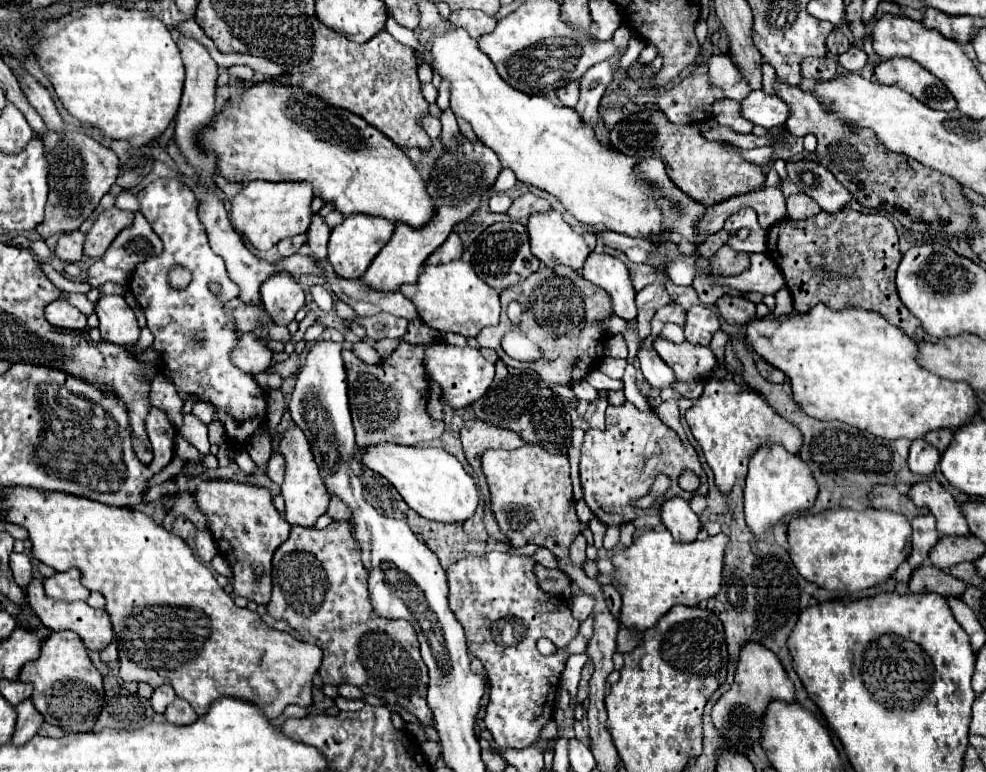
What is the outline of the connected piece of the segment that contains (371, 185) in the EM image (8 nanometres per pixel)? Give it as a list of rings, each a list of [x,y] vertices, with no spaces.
[[[262,81],[246,87],[240,101],[228,99],[216,115],[216,121],[208,125],[204,131],[204,149],[216,153],[216,173],[230,183],[250,183],[256,179],[272,183],[276,183],[276,179],[308,181],[316,197],[322,197],[324,203],[334,203],[336,211],[344,215],[378,215],[392,223],[402,221],[412,227],[426,225],[434,215],[426,183],[400,147],[368,125],[360,115],[336,109],[320,101],[320,97],[304,93],[304,89],[288,89],[288,85],[276,85],[276,81]]]

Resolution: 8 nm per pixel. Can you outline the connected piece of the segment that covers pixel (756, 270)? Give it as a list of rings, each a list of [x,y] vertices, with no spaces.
[[[764,253],[750,255],[750,269],[734,275],[734,277],[714,277],[712,279],[718,285],[728,285],[738,291],[758,291],[762,295],[774,295],[782,285],[784,277],[778,271],[778,267],[772,263],[772,259]]]

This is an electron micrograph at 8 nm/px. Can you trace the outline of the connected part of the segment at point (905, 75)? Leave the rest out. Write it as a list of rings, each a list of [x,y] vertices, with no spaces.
[[[894,57],[878,63],[874,75],[878,83],[896,85],[902,91],[914,95],[918,101],[924,101],[930,109],[938,109],[938,111],[956,109],[956,99],[944,87],[944,83],[908,57]]]

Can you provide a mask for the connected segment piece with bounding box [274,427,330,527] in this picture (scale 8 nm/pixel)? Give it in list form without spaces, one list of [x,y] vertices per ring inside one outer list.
[[[292,427],[280,435],[278,441],[274,441],[274,451],[280,451],[286,457],[286,479],[282,483],[282,497],[286,501],[286,521],[290,525],[300,527],[314,527],[318,517],[328,511],[330,493],[324,489],[324,483],[320,481],[320,473],[316,469],[310,445],[304,437],[304,433],[298,427]]]

